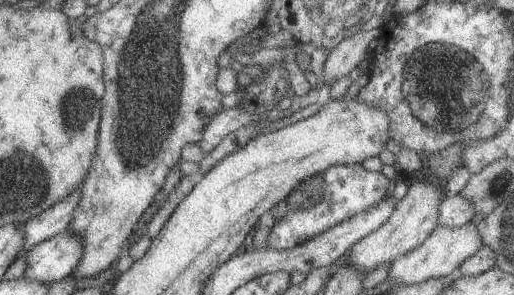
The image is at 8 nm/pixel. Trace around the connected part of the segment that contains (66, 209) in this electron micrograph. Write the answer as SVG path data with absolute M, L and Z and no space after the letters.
M77 186L69 196L58 201L24 224L24 247L28 251L43 240L63 234L70 229L70 223L82 198L82 186Z

